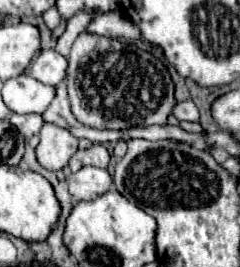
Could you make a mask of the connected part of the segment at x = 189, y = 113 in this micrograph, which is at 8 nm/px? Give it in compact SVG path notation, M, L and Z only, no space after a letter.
M192 101L176 103L174 109L172 109L172 115L178 121L198 121L198 109L196 109L196 105Z

